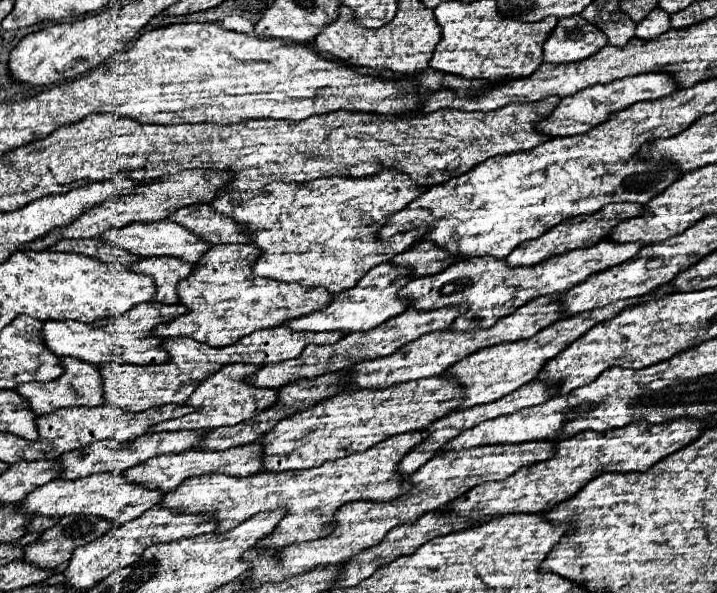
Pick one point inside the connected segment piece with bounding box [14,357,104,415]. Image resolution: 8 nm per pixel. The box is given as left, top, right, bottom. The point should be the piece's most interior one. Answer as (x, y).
(80, 384)

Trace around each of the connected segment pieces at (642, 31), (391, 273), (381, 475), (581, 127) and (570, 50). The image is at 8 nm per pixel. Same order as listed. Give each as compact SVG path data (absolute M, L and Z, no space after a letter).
M660 7L652 9L648 13L646 19L642 19L636 25L636 37L640 39L656 39L662 33L666 33L670 29L670 15L666 11L662 11Z
M380 263L372 267L372 271L368 271L364 279L360 279L360 283L352 287L352 291L342 291L340 295L334 295L328 307L312 315L304 315L304 319L290 319L284 325L290 327L292 331L340 331L340 333L370 331L376 325L384 323L386 319L400 315L408 307L408 303L396 295L398 289L404 287L408 281L410 281L408 269L394 267L392 263Z
M424 433L392 435L392 439L370 447L368 451L364 451L364 455L348 455L344 459L334 459L308 471L260 473L248 479L236 479L228 475L192 477L180 483L176 491L164 493L158 505L176 513L212 515L216 521L214 533L224 533L260 511L274 511L276 507L284 507L288 515L284 515L284 519L280 519L280 523L276 525L276 531L272 531L272 535L264 539L264 549L276 549L292 543L320 539L322 535L328 535L332 515L344 503L392 501L402 495L406 487L402 487L404 477L396 475L396 465L404 457L404 453L408 453L424 437Z
M664 73L634 75L634 77L624 77L624 79L612 81L608 85L592 85L592 87L588 87L588 89L576 93L576 95L562 97L560 105L552 111L552 115L548 115L548 119L542 119L542 123L538 123L536 127L542 133L548 133L552 137L586 133L586 131L594 129L596 125L604 123L608 119L608 115L612 115L612 113L628 109L630 105L634 105L638 101L654 101L654 99L672 95L678 89L680 87L676 87L676 81L672 79L672 75L664 75Z
M572 15L560 19L550 39L544 43L544 61L552 65L584 61L604 45L608 45L608 39L596 25L580 15Z

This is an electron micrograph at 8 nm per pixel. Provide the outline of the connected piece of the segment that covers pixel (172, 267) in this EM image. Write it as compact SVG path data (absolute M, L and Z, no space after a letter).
M146 257L140 259L132 265L128 265L130 271L134 273L142 273L154 279L156 283L156 295L154 301L158 303L178 303L178 295L176 295L176 283L180 279L184 279L184 275L188 275L192 271L192 263L174 259L174 257Z

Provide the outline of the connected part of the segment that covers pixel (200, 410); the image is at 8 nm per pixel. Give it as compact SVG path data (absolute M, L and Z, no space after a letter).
M234 363L228 367L220 367L220 371L214 371L212 375L208 375L208 379L200 381L200 387L196 387L196 391L192 393L192 399L188 399L188 405L194 407L194 413L188 413L180 419L170 419L164 423L158 423L156 427L152 427L152 431L148 433L160 433L160 431L208 431L214 427L224 427L224 425L234 425L234 423L242 423L244 419L254 417L256 413L268 409L274 401L276 401L276 389L262 389L262 387L254 387L248 383L248 377L256 371L256 365L246 365L246 363Z

